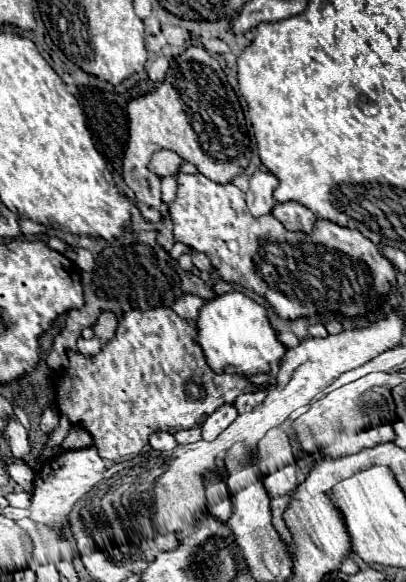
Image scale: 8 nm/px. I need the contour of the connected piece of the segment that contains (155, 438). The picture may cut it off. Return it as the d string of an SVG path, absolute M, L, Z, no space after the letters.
M158 431L158 433L152 433L150 435L150 445L158 451L168 451L168 449L174 449L178 443L174 439L172 433L166 433L166 431Z

